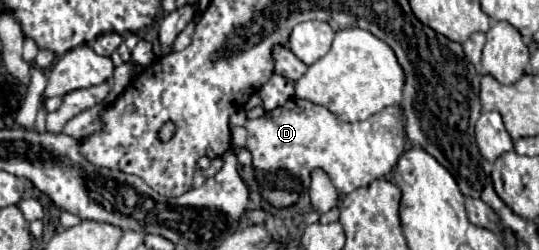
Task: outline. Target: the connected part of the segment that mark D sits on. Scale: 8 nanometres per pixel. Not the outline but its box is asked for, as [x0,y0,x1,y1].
[245,98,405,194]

